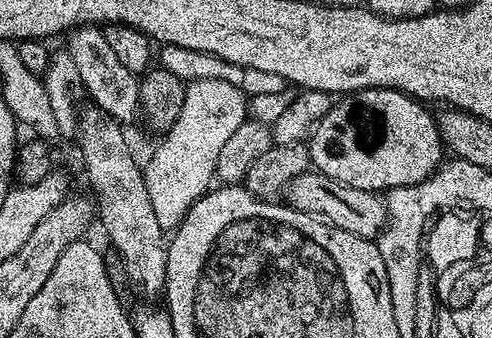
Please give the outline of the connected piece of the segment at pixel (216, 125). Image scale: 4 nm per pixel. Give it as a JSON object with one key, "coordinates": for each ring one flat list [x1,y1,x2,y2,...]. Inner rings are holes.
{"coordinates":[[245,68,240,87,223,80,195,80,185,88,183,113,179,121,164,132,161,144,153,151,153,156,143,167,147,193,151,193,151,209,159,217,161,226,176,229,187,217,191,205,214,186,217,162,223,145,247,122,245,115,245,95,277,95,286,90,287,84,279,73,266,73,263,69]]}

